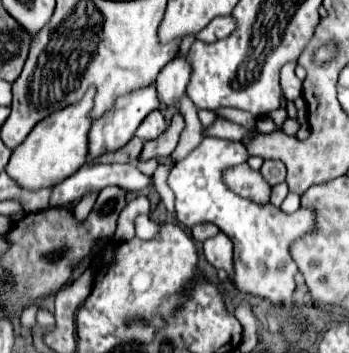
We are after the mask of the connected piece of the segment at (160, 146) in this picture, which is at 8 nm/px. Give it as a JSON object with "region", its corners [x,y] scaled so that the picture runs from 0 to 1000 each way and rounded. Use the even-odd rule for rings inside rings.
{"region":[[[507,320],[490,337],[490,354],[484,354],[484,365],[467,382],[456,382],[450,394],[421,399],[410,411],[398,456],[421,456],[421,450],[456,450],[456,456],[467,456],[467,450],[479,450],[496,433],[496,422],[501,422],[501,411],[513,399],[519,365],[524,365],[524,331]]]}

